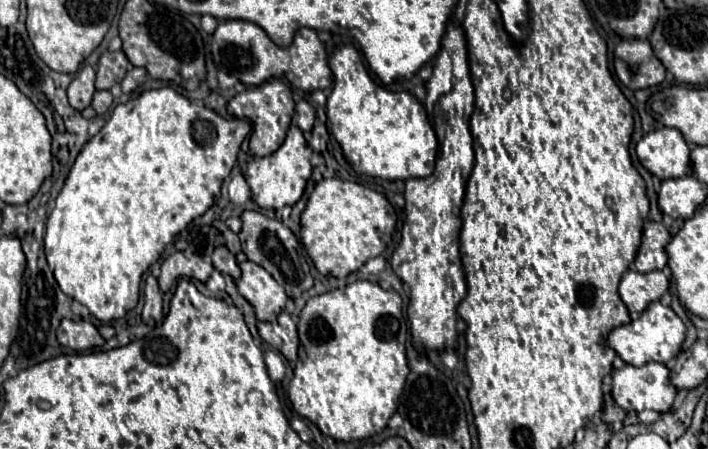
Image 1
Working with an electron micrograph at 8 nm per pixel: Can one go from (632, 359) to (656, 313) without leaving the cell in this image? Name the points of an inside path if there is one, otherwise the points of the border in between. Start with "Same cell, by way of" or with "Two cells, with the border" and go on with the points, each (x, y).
Same cell, by way of (637, 356), (658, 330)

